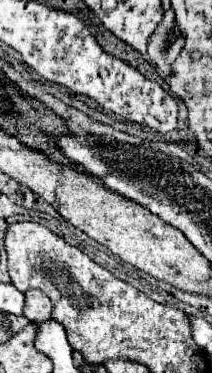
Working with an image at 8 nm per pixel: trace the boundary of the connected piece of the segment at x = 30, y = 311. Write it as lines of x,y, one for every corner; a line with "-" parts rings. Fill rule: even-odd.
29,289
25,293
25,309
23,309
23,315
29,319
29,321
35,321
35,323
41,323
41,321
49,321
51,319
51,299
39,291
39,289

